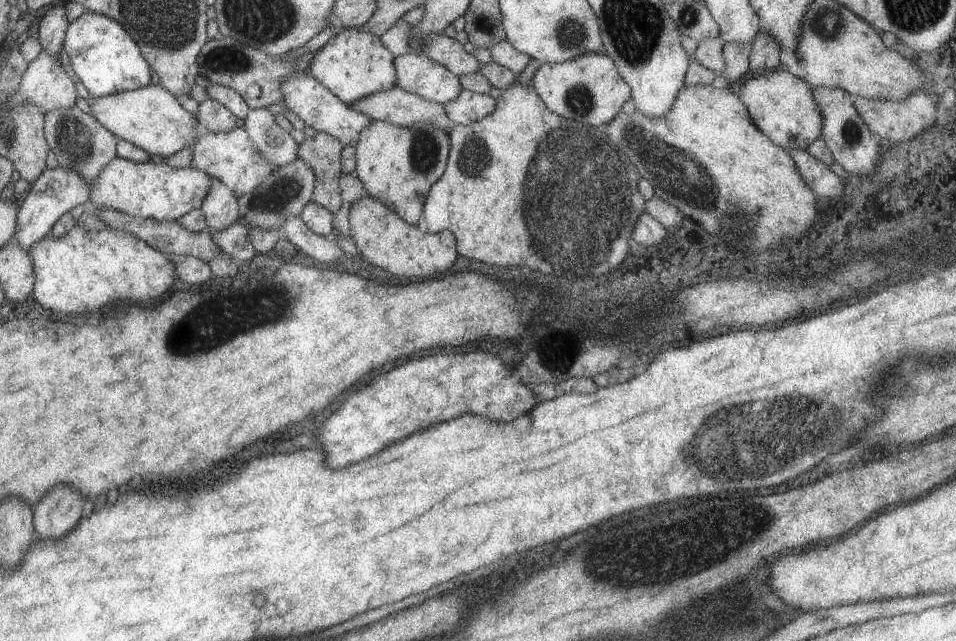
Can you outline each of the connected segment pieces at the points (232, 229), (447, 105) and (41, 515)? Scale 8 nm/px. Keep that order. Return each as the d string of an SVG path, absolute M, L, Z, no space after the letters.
M240 220L220 232L210 232L210 236L222 253L232 257L239 265L250 261L257 254L254 245L250 242L248 229Z
M463 89L458 98L443 103L446 116L456 125L469 125L488 114L496 108L496 99Z
M56 486L48 496L34 504L34 526L39 538L60 538L76 528L82 518L84 498L68 486Z

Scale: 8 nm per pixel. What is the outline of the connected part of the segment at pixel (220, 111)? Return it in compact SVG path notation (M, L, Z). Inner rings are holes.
M210 98L199 104L195 117L203 131L227 133L238 126L237 116L234 116L224 104Z

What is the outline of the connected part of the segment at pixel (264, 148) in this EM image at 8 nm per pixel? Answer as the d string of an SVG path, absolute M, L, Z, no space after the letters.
M268 107L249 109L244 119L244 127L254 148L268 162L280 167L296 160L298 148L294 138L276 122L276 115L269 112Z

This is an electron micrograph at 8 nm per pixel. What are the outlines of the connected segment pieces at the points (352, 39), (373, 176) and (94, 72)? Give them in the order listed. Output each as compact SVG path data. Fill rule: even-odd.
M344 29L319 49L308 70L318 82L331 90L342 102L352 104L358 98L388 90L396 85L395 56L380 37L363 29Z
M373 120L360 132L356 144L355 173L367 194L392 208L408 224L418 225L423 217L426 196L447 168L451 140L448 132L432 124L414 124L402 128L392 123Z
M88 11L68 25L63 44L77 80L95 97L136 90L152 82L151 66L126 29L108 16Z

